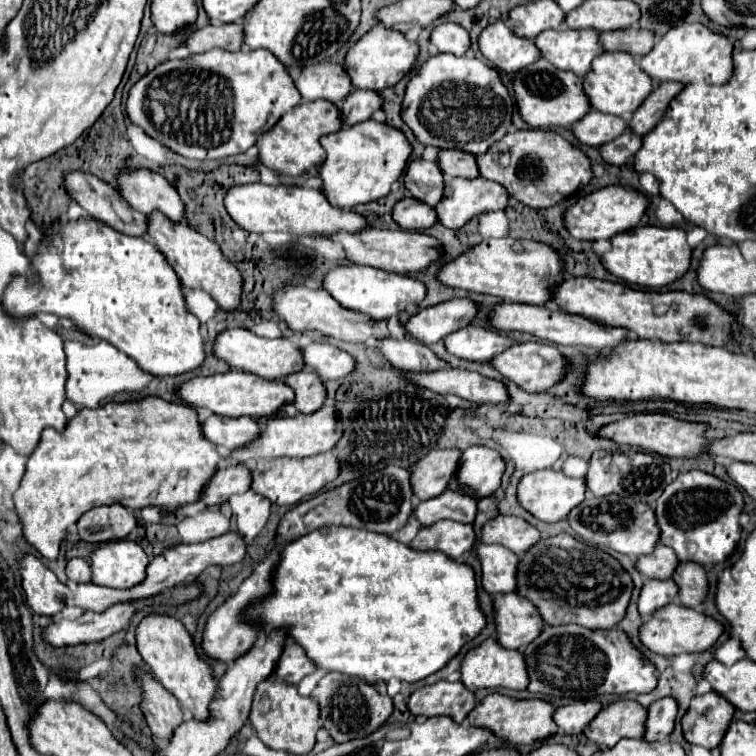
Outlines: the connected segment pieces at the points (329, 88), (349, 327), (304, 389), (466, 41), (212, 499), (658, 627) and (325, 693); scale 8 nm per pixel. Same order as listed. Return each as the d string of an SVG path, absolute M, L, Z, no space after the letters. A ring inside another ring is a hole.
M312 64L298 76L298 90L306 100L330 100L336 106L352 92L352 82L342 64Z
M280 288L274 294L274 302L276 302L276 312L286 320L286 324L292 330L320 330L326 336L344 340L344 342L358 342L358 344L366 344L368 340L384 340L390 338L390 330L388 330L388 320L372 320L370 316L344 308L342 304L338 304L324 288L312 290L312 288Z
M305 367L296 374L290 374L290 376L284 378L284 382L288 386L292 386L292 390L296 392L294 406L302 414L316 412L318 408L324 406L324 402L326 402L326 386L324 386L322 378L312 368Z
M442 24L432 32L432 44L440 52L452 52L456 56L462 56L470 48L470 34L458 24Z
M236 464L236 466L226 466L214 474L214 478L208 482L202 502L206 506L218 506L226 502L232 494L244 494L250 490L250 480L252 472L246 464Z
M674 602L674 604L668 604L660 610L656 610L652 614L652 618L642 624L640 628L640 640L646 648L650 648L652 652L658 652L666 658L672 658L672 656L678 656L682 652L706 652L708 648L714 646L714 642L724 634L724 626L722 622L714 620L712 616L706 616L702 612L696 612L692 608L686 608L682 606L680 602Z
M326 672L318 686L314 688L312 696L320 704L320 718L324 728L336 742L348 742L362 736L372 734L386 722L392 714L392 700L386 694L386 682L366 682L352 676L342 676L340 672Z

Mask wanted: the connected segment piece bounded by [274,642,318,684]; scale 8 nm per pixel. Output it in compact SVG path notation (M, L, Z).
M292 642L284 648L282 652L282 662L278 660L278 666L276 666L276 672L274 676L276 678L282 678L286 680L288 684L298 684L304 676L308 674L314 674L318 668L308 660L308 656L304 654L302 646Z

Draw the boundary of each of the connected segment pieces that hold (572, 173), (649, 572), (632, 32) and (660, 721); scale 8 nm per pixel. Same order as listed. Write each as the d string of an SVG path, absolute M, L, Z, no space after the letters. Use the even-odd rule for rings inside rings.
M514 130L508 132L498 144L490 146L484 156L478 156L480 176L502 184L512 198L522 200L526 206L544 210L564 198L572 196L578 188L590 184L594 178L590 158L558 132L552 130Z
M658 544L658 548L652 554L638 558L636 568L646 578L668 580L668 578L672 578L672 574L678 568L678 564L680 564L680 560L678 560L676 552L672 548L668 548L668 546Z
M624 28L624 30L612 30L602 32L602 44L610 52L630 52L636 58L646 56L650 48L656 44L656 34L646 28Z
M664 696L648 706L648 722L646 722L646 740L666 740L674 726L678 716L678 702L672 696Z

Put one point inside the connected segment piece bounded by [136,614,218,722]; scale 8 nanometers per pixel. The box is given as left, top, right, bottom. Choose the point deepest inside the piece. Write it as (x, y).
(163, 642)

